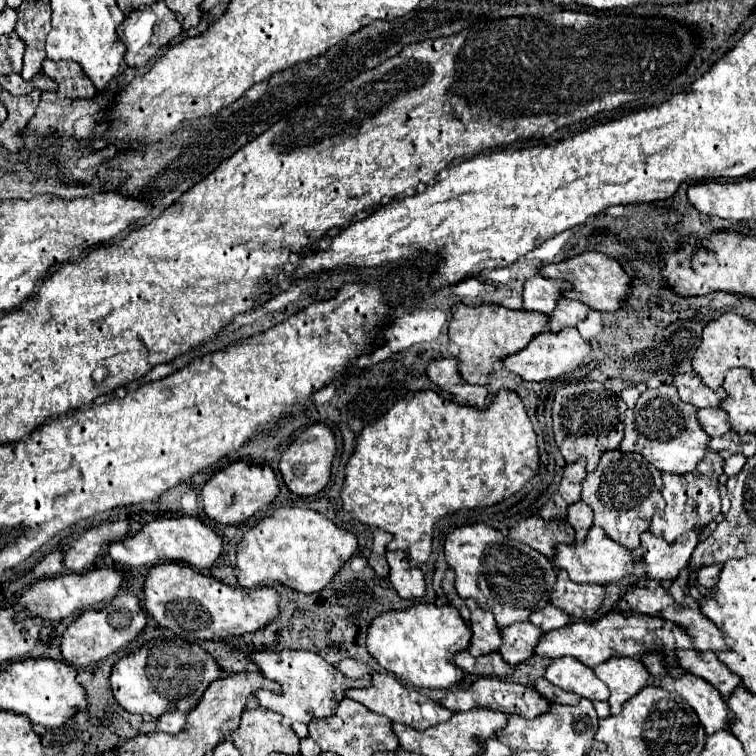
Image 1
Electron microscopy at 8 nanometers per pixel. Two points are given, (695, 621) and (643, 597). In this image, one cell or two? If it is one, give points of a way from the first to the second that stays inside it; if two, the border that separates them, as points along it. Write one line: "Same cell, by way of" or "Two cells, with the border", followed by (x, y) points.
Two cells, with the border (659, 615), (665, 608), (668, 608), (674, 602), (674, 598), (672, 597), (672, 594), (670, 593), (668, 588)

